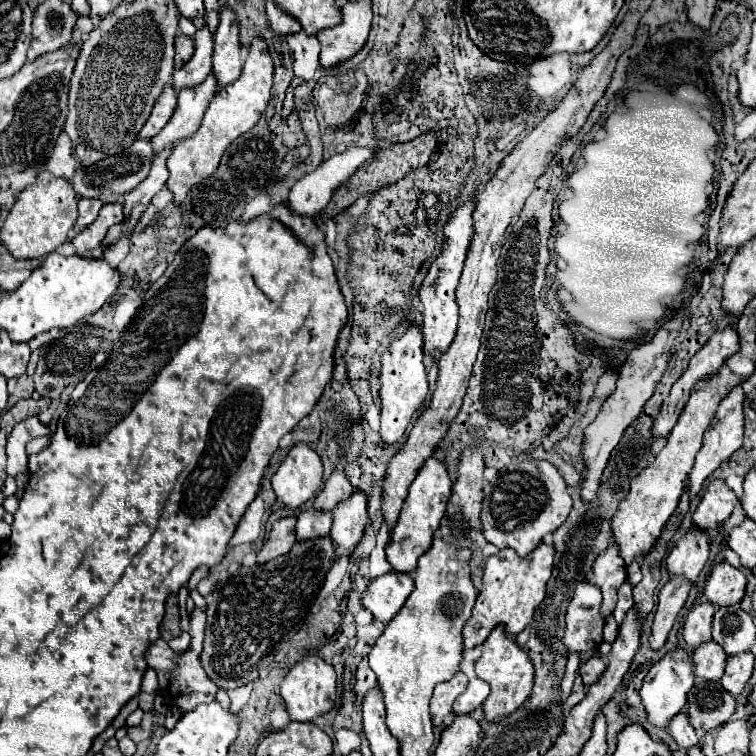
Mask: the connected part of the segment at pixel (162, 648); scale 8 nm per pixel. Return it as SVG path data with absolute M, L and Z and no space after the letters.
M194 608L192 616L190 616L190 636L192 636L192 642L190 642L190 648L186 652L182 652L182 654L170 652L170 646L162 638L156 640L148 648L148 652L146 652L148 666L158 672L162 696L170 698L170 702L174 706L178 706L182 712L194 710L202 702L206 702L206 704L212 702L214 696L216 696L216 692L218 692L218 686L208 678L208 674L202 668L202 662L200 662L202 642L204 642L204 630L206 630L206 614L204 614L204 610Z

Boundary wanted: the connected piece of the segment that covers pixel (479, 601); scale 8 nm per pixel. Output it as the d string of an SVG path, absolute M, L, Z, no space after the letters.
M540 544L524 558L520 558L514 550L500 550L496 556L490 556L486 560L482 590L476 598L472 616L466 622L466 628L462 630L462 636L466 636L466 648L482 644L498 624L504 624L508 634L518 634L532 622L534 610L546 598L546 584L552 576L554 554L554 546Z

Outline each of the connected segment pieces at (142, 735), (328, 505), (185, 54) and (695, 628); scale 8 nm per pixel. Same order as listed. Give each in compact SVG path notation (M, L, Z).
M146 712L144 714L144 724L136 726L136 728L128 728L128 736L130 736L130 738L136 742L136 744L150 737L153 728L152 719L152 713Z
M336 470L324 484L324 490L316 496L314 508L322 512L332 512L340 502L348 500L354 494L354 488L350 486L348 478L342 470Z
M178 34L176 36L176 56L174 56L174 66L182 68L182 64L186 64L186 60L190 60L190 56L194 54L194 42L192 38Z
M702 602L690 610L684 622L684 632L682 632L688 646L696 648L702 642L712 640L712 620L716 610L718 608L712 602Z

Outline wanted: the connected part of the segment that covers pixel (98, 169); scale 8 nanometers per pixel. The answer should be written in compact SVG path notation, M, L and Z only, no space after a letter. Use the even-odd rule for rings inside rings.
M136 140L130 148L126 148L118 156L110 156L106 160L92 164L92 166L80 166L74 172L74 178L70 180L70 184L76 190L76 194L82 198L98 198L104 204L118 202L126 192L134 190L140 184L140 180L144 180L148 176L150 164L152 164L150 140Z

